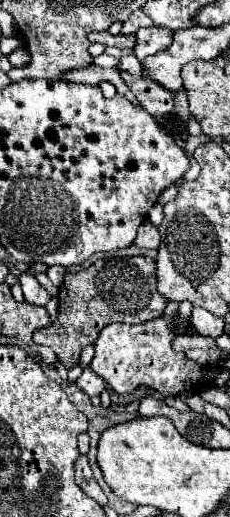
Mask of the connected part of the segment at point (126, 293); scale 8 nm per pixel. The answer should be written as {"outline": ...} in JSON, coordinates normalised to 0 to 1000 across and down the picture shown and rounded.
{"outline":[[[639,495],[457,499],[396,511],[378,522],[291,530],[257,557],[257,615],[204,634],[152,642],[143,658],[230,673],[283,712],[343,704],[352,673],[413,662],[422,646],[483,623],[604,627],[691,615],[717,596],[709,573],[674,557],[674,503]]]}

